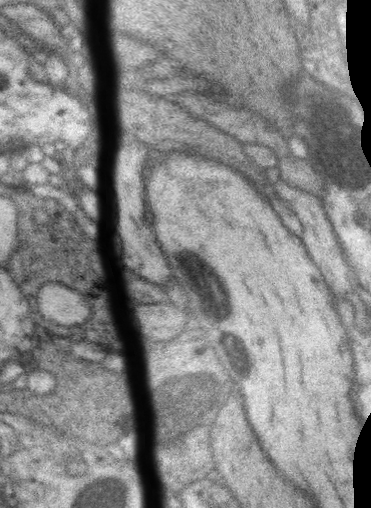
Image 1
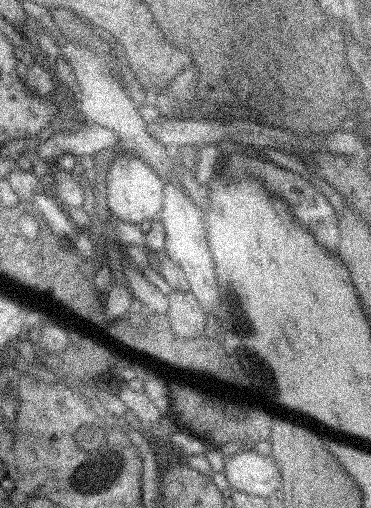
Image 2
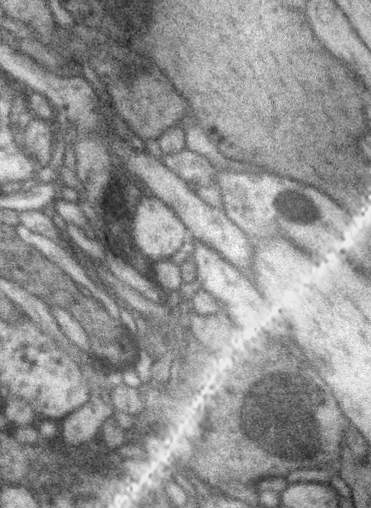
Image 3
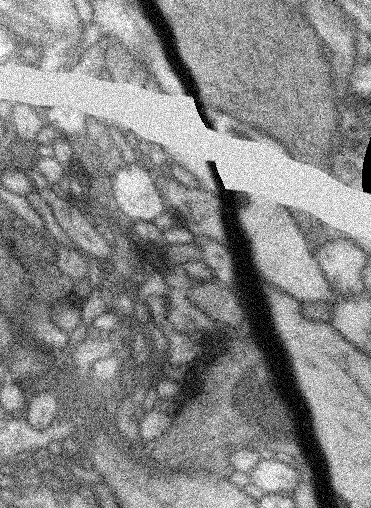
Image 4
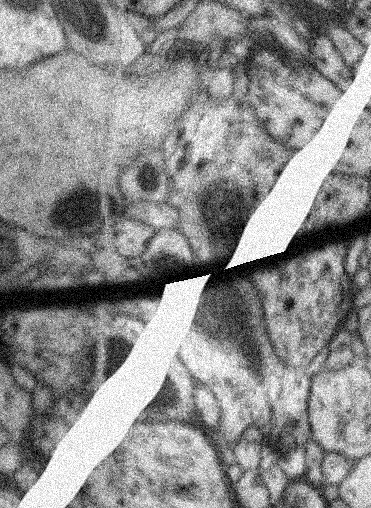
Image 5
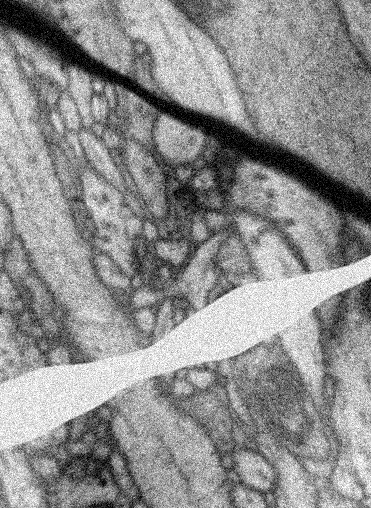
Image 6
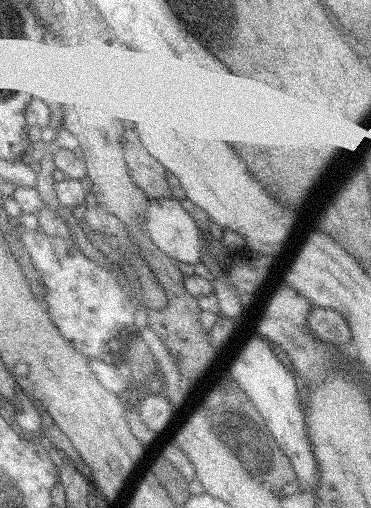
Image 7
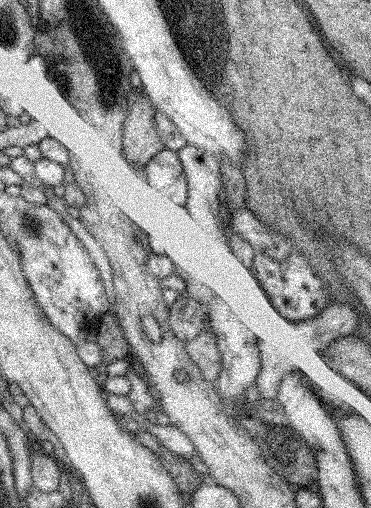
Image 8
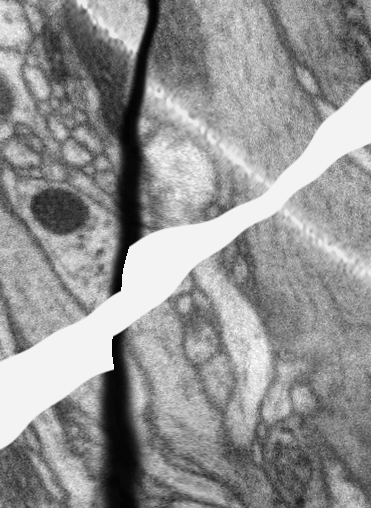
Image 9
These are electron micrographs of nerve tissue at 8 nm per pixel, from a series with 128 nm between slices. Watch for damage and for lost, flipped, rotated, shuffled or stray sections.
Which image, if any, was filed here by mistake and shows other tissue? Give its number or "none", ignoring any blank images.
5

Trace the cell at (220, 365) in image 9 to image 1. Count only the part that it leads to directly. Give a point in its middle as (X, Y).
(160, 324)

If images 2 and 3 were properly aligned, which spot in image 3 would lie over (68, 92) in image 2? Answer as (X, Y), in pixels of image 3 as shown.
(68, 134)

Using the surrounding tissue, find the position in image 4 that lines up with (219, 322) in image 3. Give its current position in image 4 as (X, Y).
(211, 285)

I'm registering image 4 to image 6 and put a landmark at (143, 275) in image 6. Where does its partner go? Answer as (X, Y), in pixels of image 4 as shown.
(110, 324)

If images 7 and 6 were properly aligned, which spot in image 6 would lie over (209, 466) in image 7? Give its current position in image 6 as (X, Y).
(255, 422)

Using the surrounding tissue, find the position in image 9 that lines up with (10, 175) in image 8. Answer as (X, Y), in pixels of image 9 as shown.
(39, 162)

